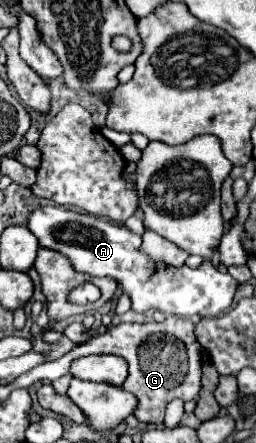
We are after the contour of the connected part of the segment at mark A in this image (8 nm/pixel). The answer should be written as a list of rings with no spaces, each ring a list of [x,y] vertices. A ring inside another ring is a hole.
[[[40,206],[30,212],[28,230],[36,236],[42,248],[66,256],[74,272],[114,278],[122,286],[124,294],[130,296],[132,310],[138,314],[160,310],[166,316],[176,314],[184,318],[218,316],[232,304],[238,288],[238,282],[230,274],[218,272],[210,260],[204,260],[198,268],[190,268],[186,264],[174,268],[166,262],[148,258],[140,252],[142,236],[134,234],[124,224],[114,224],[86,212],[76,212],[62,206]]]

